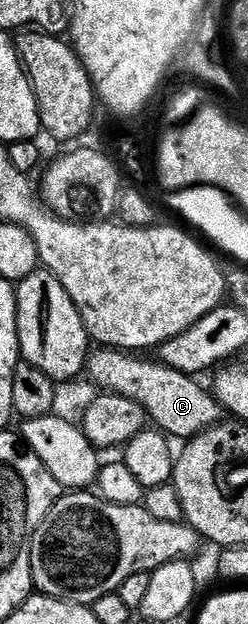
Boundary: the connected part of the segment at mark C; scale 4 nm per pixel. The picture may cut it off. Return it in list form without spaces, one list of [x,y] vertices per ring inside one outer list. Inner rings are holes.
[[[111,348],[93,349],[88,355],[86,378],[94,385],[101,386],[101,391],[126,396],[142,404],[149,419],[173,439],[191,440],[221,421],[220,403],[205,387],[204,391],[196,383],[199,381],[194,380],[193,375],[170,368],[159,360],[151,362],[148,356],[133,356],[131,353]]]

